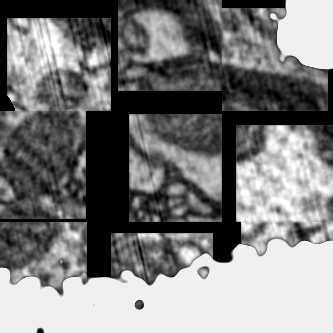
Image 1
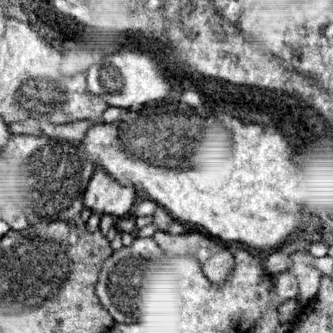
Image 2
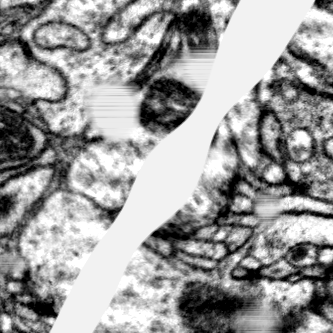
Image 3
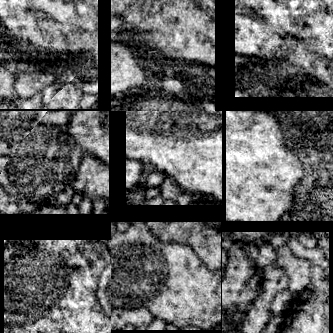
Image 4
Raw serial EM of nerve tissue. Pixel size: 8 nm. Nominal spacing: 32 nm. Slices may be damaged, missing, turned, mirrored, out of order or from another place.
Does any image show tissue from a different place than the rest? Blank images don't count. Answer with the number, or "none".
3

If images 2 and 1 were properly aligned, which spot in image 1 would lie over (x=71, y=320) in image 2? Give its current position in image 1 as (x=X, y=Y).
(x=56, y=277)

